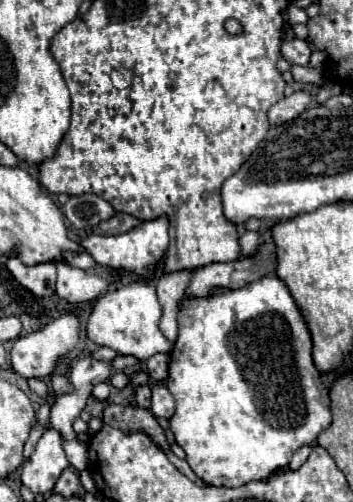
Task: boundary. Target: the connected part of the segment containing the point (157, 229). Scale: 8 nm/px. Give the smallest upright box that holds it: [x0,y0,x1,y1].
[81,217,169,279]

